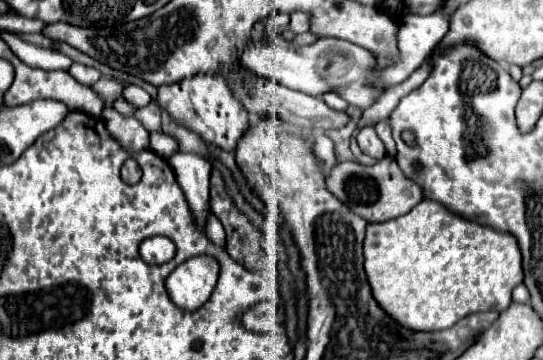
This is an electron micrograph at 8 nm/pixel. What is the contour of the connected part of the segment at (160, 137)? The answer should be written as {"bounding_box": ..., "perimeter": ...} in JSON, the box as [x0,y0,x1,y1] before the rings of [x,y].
{"bounding_box":[151,130,177,157],"perimeter":[[[162,130],[151,133],[151,151],[159,153],[159,157],[171,157],[177,151],[177,141],[169,135],[165,135]]]}

